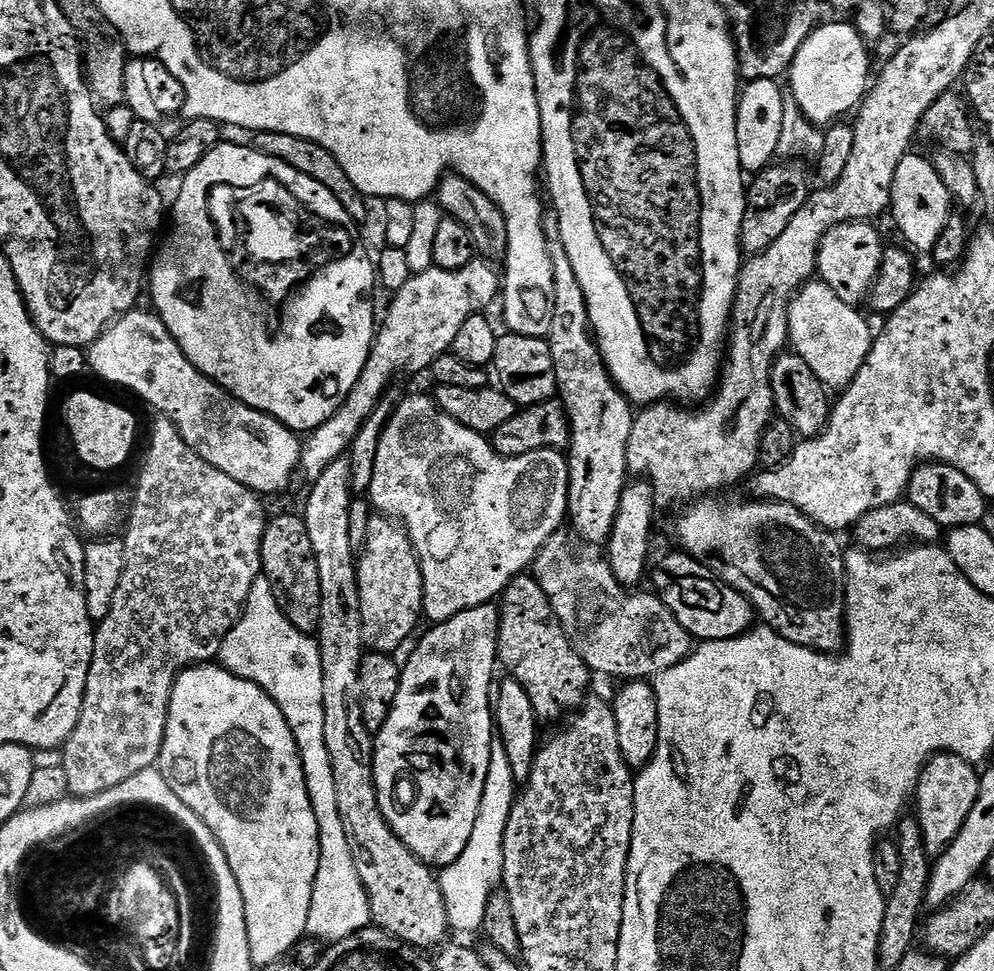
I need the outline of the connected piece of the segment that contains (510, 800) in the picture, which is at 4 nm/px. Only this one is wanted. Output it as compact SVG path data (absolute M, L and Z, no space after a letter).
M499 738L493 739L490 750L490 770L486 774L486 790L482 790L482 806L478 810L478 822L474 822L474 834L470 834L470 842L466 842L466 850L439 873L440 889L444 895L444 905L449 925L460 932L479 933L484 927L486 906L494 889L501 883L504 874L504 835L506 822L510 818L510 810L518 795L518 781L514 778L514 770L510 770L510 758L506 758L506 750Z

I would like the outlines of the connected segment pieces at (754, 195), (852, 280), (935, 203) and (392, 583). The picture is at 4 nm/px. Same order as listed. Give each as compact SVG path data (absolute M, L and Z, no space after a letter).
M800 162L773 163L753 180L756 181L753 182L752 189L747 189L746 192L748 205L740 231L740 247L748 254L764 252L774 246L774 242L778 242L778 237L782 235L782 230L790 226L790 218L794 218L794 214L802 210L810 195L808 176Z
M855 220L830 229L820 243L820 254L817 260L819 279L824 281L842 302L853 306L865 303L872 294L876 278L883 262L885 242L880 241L880 232L872 222Z
M909 154L898 162L898 174L894 174L890 216L896 219L900 232L924 254L931 253L939 235L946 229L949 216L953 215L954 201L948 195L935 163L931 159Z
M383 514L373 515L368 523L368 541L364 543L358 556L356 577L360 591L365 645L374 652L395 653L397 651L395 648L399 644L407 642L407 632L414 631L419 620L422 620L424 608L424 583L420 559L416 556L416 549L412 547L412 539L399 523L393 522Z

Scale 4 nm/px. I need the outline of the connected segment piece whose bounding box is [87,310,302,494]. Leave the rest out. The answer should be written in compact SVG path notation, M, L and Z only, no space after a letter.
M133 310L125 312L123 316L119 316L116 320L105 328L104 332L90 345L87 349L88 367L94 373L97 372L102 379L108 384L117 384L120 388L129 388L136 396L141 396L146 403L152 408L160 411L161 417L167 418L176 425L176 429L180 432L180 436L187 444L195 450L203 460L210 462L210 466L214 466L218 470L222 470L222 474L230 474L230 478L234 478L234 482L242 482L242 486L246 486L252 492L257 494L265 494L264 492L280 492L292 480L292 475L297 475L300 466L300 453L302 451L302 440L297 433L291 428L287 428L280 420L275 420L273 416L267 416L264 412L254 410L250 406L246 406L241 400L232 397L226 389L221 388L219 384L215 384L210 376L205 376L203 372L199 372L195 366L186 358L186 354L178 346L178 342L170 334L170 330L160 321L155 311L140 312L141 310Z

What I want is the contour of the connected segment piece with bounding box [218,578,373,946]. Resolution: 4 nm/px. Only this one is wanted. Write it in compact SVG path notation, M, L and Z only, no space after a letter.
M267 578L254 582L252 593L240 621L226 634L220 647L219 663L229 672L240 676L243 680L254 682L262 690L274 698L278 710L286 718L294 738L298 742L298 750L302 758L302 766L306 774L306 790L310 794L310 802L314 806L314 814L318 818L318 834L320 835L320 865L315 882L312 883L312 901L310 902L310 918L308 919L309 937L331 946L337 940L350 938L356 932L369 927L373 923L372 911L368 905L368 895L362 886L362 878L358 878L358 870L354 866L354 858L350 854L350 842L346 838L346 826L342 826L342 814L338 814L338 794L334 790L334 770L330 766L330 750L326 746L326 730L324 729L324 707L322 706L322 658L320 645L309 633L300 632L286 617L284 611L272 593Z

